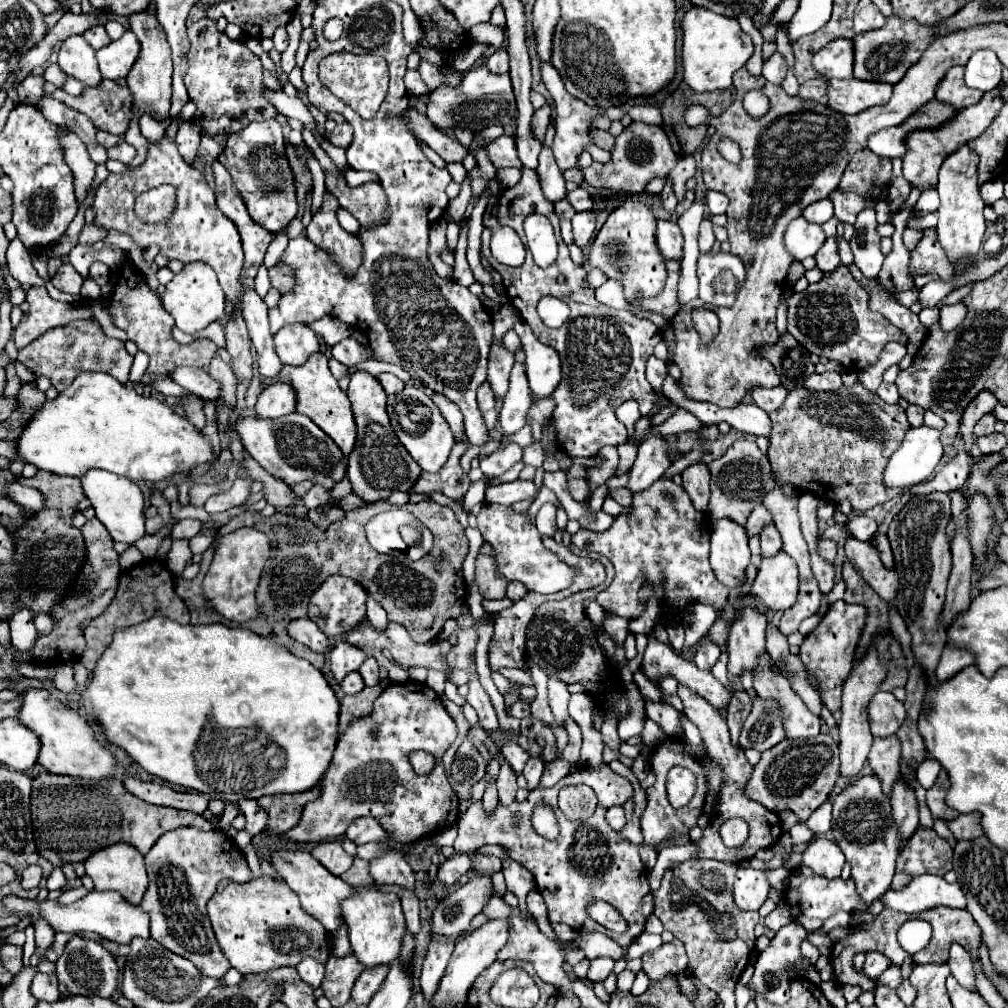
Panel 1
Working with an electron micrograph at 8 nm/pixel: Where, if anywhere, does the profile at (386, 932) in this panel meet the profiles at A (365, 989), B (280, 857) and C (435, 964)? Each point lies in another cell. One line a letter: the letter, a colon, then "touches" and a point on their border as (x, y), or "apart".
A: touches (376, 967)
B: touches (343, 900)
C: apart

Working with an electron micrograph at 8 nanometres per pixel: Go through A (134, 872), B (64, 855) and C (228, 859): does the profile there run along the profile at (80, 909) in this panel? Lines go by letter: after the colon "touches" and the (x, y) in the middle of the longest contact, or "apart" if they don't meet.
A: touches (119, 893)
B: apart
C: touches (149, 918)

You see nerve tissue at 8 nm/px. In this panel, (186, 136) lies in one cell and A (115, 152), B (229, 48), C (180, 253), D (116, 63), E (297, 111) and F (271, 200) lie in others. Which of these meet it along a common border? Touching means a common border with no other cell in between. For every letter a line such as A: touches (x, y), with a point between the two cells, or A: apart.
A: apart
B: touches (196, 125)
C: touches (181, 154)
D: apart
E: apart
F: apart

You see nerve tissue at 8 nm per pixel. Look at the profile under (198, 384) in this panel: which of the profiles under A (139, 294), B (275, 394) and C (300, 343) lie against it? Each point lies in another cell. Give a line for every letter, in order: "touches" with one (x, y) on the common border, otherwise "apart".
A: touches (186, 366)
B: apart
C: apart

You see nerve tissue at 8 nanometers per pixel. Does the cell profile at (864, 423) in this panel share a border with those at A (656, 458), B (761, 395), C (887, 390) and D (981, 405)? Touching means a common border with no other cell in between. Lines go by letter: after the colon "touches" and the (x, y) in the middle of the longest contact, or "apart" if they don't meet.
A: apart
B: touches (781, 404)
C: touches (883, 400)
D: touches (966, 453)

